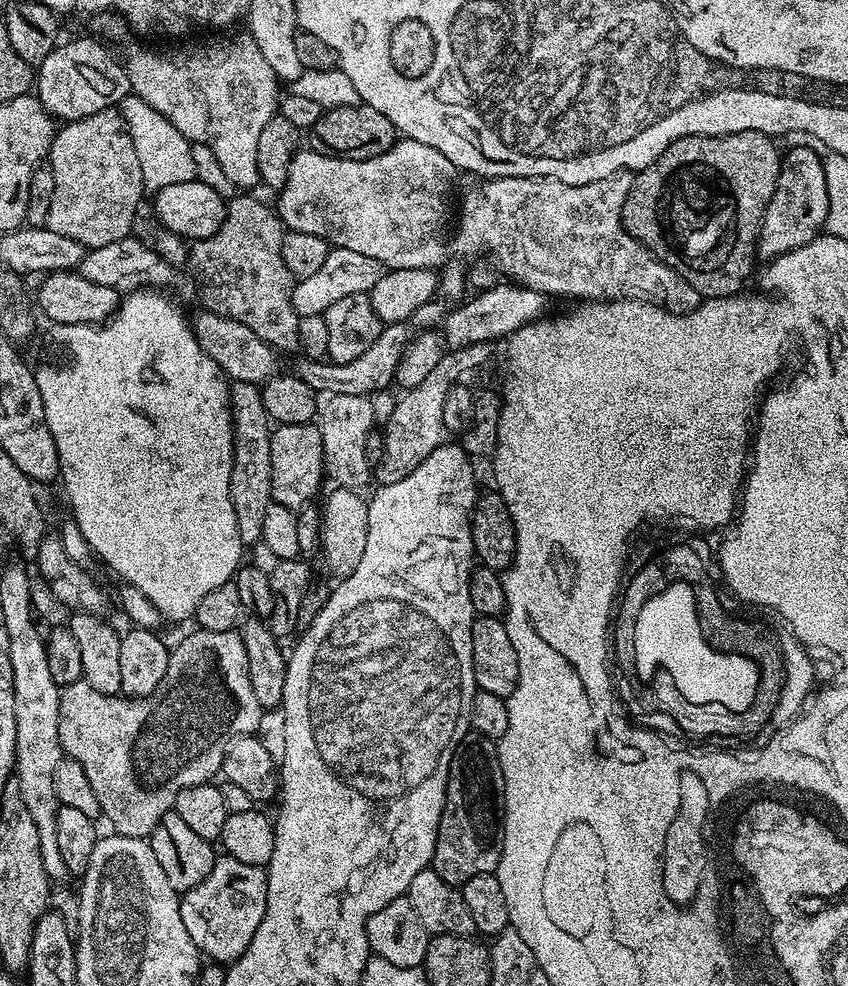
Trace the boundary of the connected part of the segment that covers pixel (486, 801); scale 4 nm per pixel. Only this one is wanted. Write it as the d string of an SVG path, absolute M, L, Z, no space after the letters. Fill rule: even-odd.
M468 734L458 742L450 758L446 798L430 865L438 878L453 886L463 886L478 874L495 873L500 865L503 818L504 779L497 741Z

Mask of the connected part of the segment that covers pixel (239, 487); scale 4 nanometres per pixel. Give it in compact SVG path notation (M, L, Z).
M235 381L228 392L228 405L232 412L230 498L237 518L239 538L245 547L250 548L261 541L263 517L269 504L273 503L270 486L271 433L257 385Z

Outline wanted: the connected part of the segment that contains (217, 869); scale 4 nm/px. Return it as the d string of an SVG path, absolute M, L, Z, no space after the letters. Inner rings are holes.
M227 854L221 855L208 877L180 896L186 934L190 934L194 946L209 961L221 966L233 964L246 954L246 946L254 942L254 934L258 934L258 926L262 926L267 893L268 873L264 868L238 862Z

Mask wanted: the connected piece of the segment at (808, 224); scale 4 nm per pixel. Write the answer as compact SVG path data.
M804 144L790 149L789 152L785 151L774 194L760 223L760 238L756 241L757 257L761 261L764 259L764 262L771 262L788 251L794 251L803 244L816 240L823 229L827 213L826 176L821 153L816 153Z

